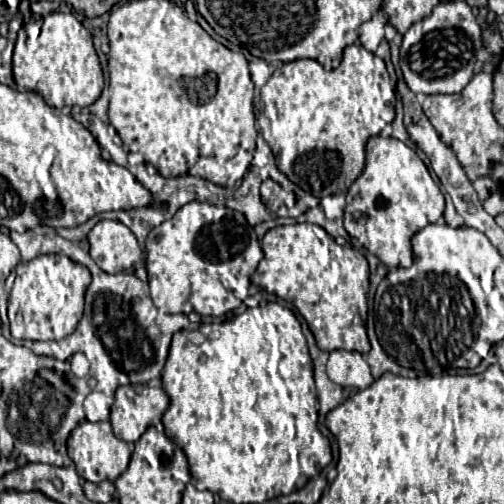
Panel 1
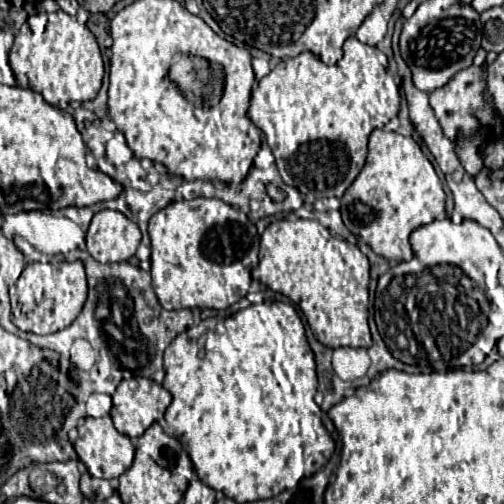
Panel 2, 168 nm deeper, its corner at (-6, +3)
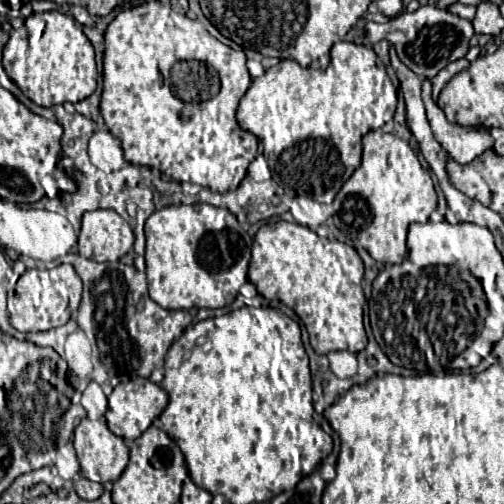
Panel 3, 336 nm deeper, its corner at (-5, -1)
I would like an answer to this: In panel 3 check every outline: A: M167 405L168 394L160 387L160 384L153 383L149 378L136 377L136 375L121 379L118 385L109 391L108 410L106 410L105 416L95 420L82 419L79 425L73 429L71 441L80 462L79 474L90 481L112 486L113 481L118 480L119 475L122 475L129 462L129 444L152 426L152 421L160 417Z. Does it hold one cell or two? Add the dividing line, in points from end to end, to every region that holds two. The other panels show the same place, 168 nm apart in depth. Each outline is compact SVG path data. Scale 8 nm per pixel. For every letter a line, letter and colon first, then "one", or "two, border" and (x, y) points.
A: two, border (104, 417), (107, 426), (129, 443)

